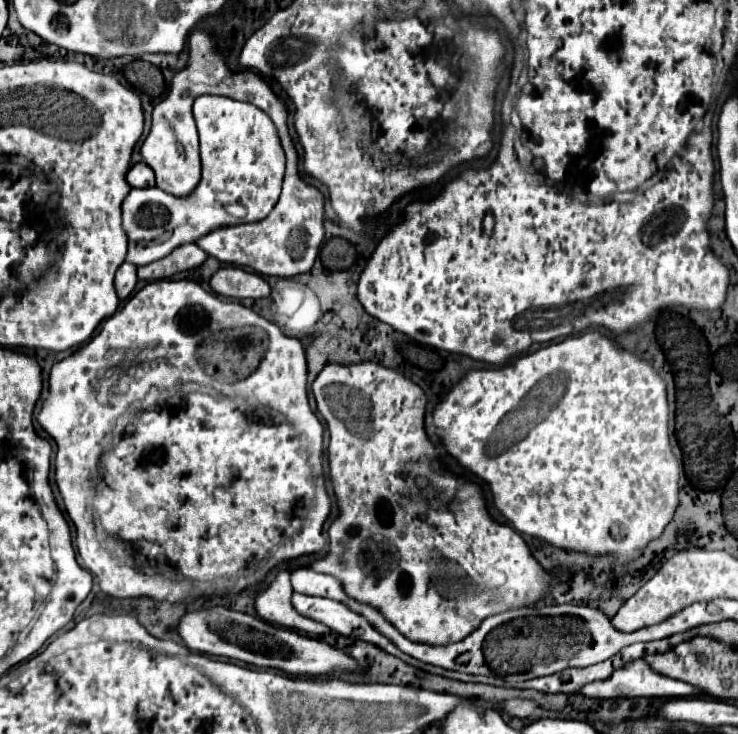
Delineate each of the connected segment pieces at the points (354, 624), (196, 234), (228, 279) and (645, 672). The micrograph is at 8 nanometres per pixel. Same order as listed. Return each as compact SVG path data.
M294 592L294 596L292 596L292 604L300 614L326 624L328 628L332 628L338 634L348 636L348 638L360 638L364 642L376 644L378 648L382 648L382 650L386 650L386 652L390 652L390 654L404 660L404 652L400 652L364 616L350 610L348 606L344 606L336 600L330 600L330 598L306 596L306 594L298 594L298 592Z
M200 96L194 102L200 134L202 180L192 194L178 198L160 188L132 190L122 204L122 224L128 234L126 262L144 266L168 256L182 244L198 242L210 230L264 220L280 196L284 152L274 124L260 108L224 96Z
M222 268L218 270L212 280L210 286L214 288L216 294L220 296L230 296L230 298L266 298L270 296L270 286L268 282L254 274L254 272L246 272L242 268Z
M634 660L630 664L624 664L622 668L614 670L614 674L602 682L594 682L594 684L586 684L584 688L580 688L582 696L586 698L598 698L598 700L610 700L610 698L640 698L640 696L648 696L648 698L684 698L684 696L696 696L700 694L698 688L684 684L680 680L656 674L654 670L650 670L650 666L642 660Z

